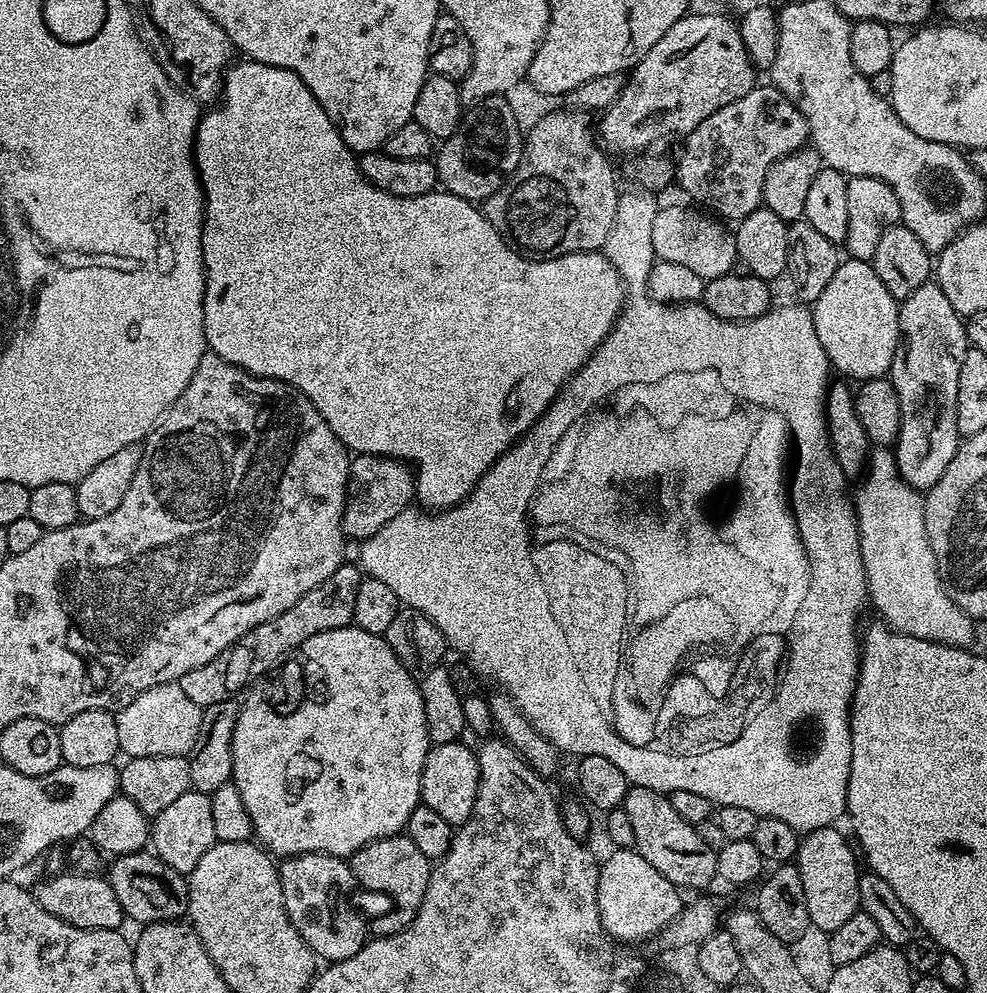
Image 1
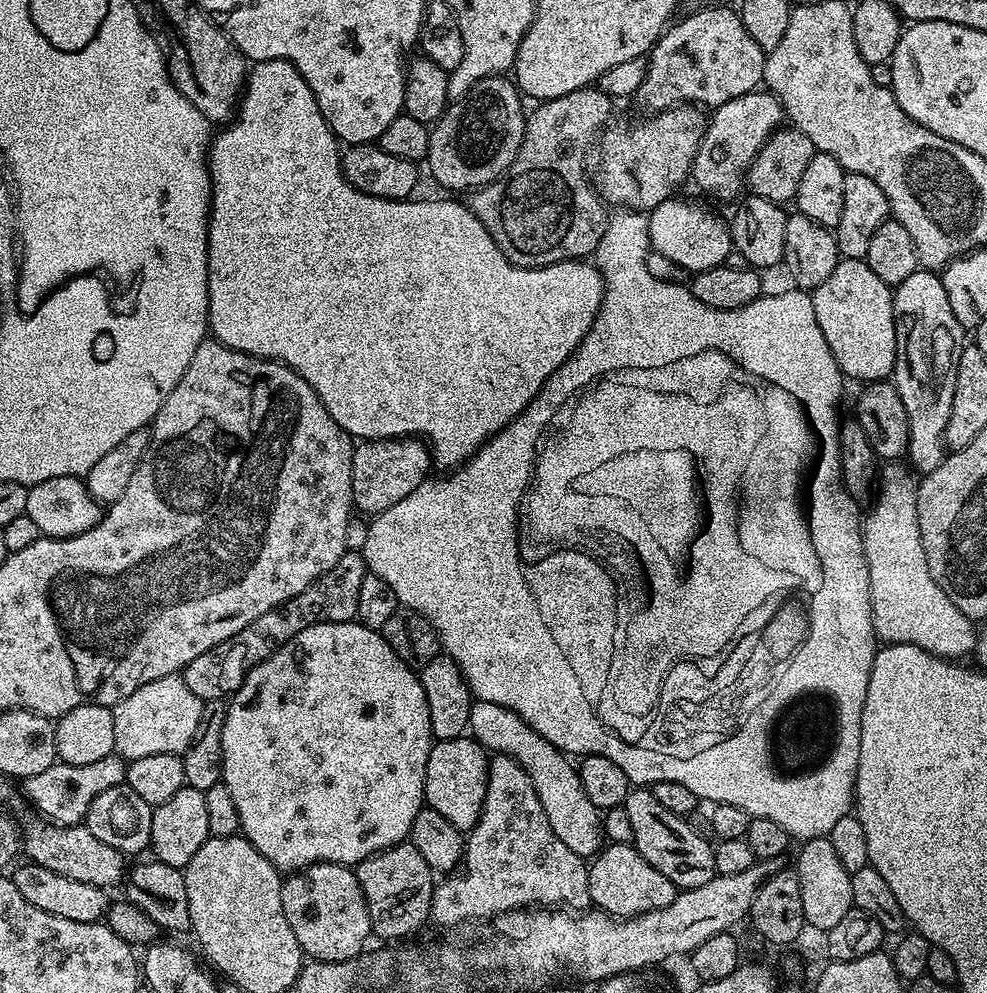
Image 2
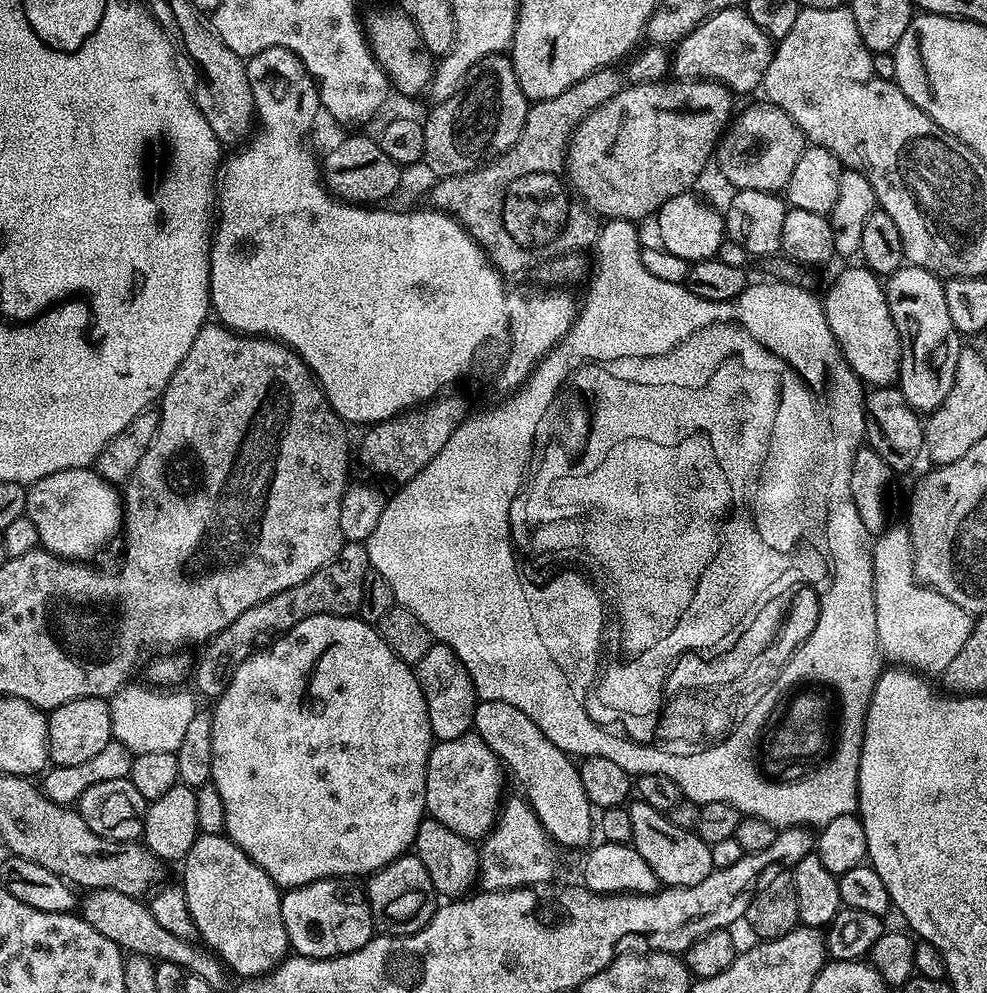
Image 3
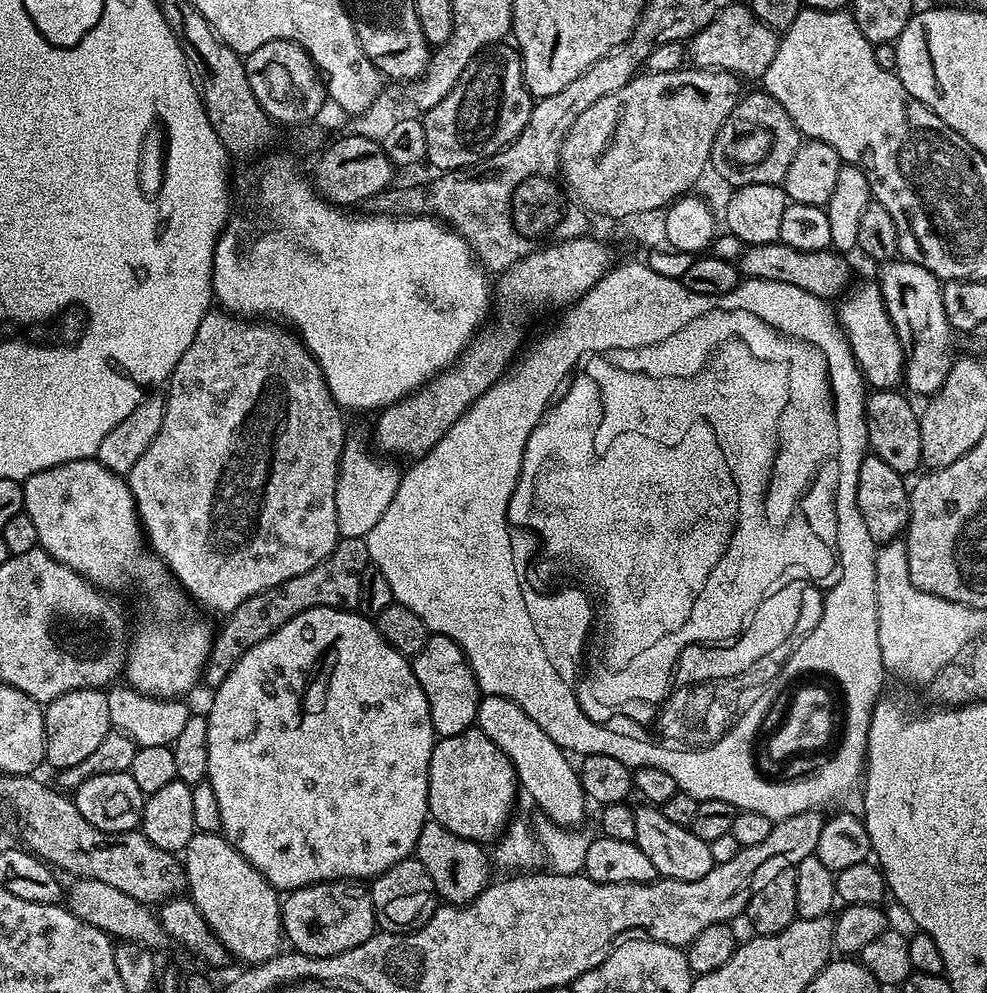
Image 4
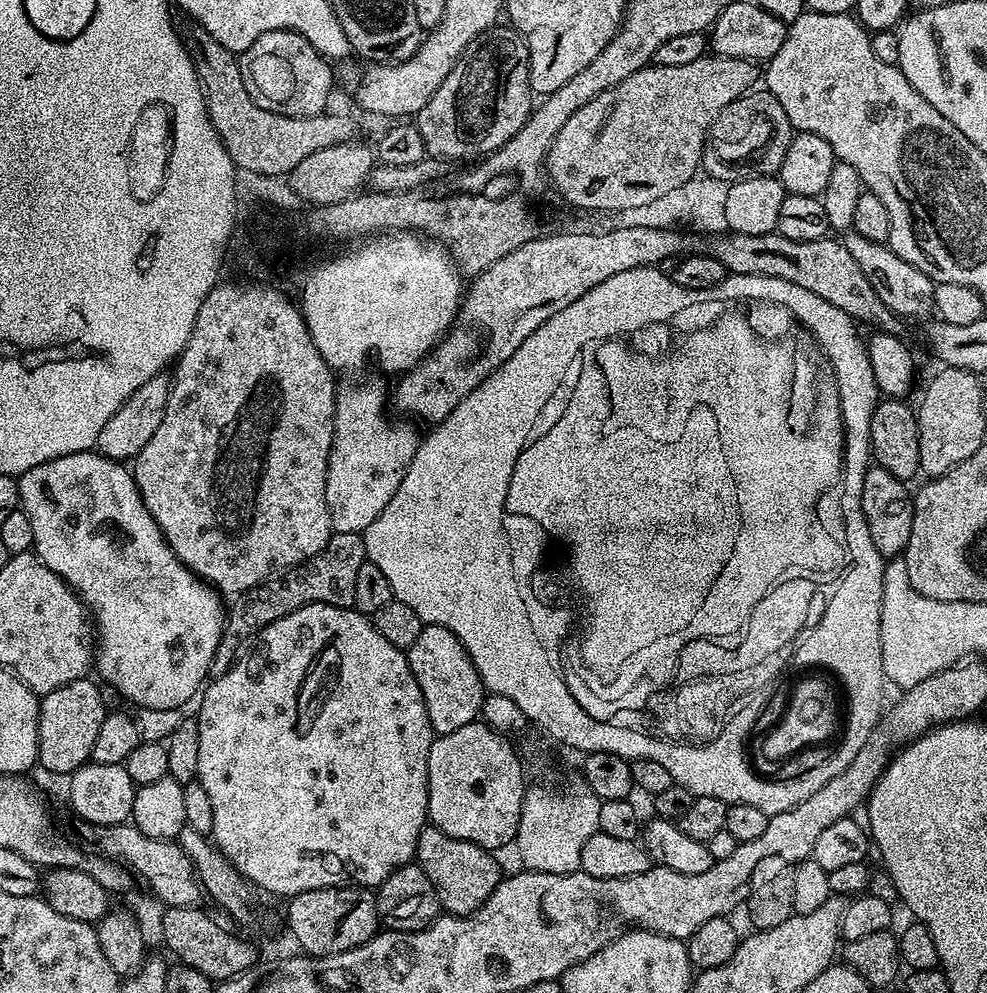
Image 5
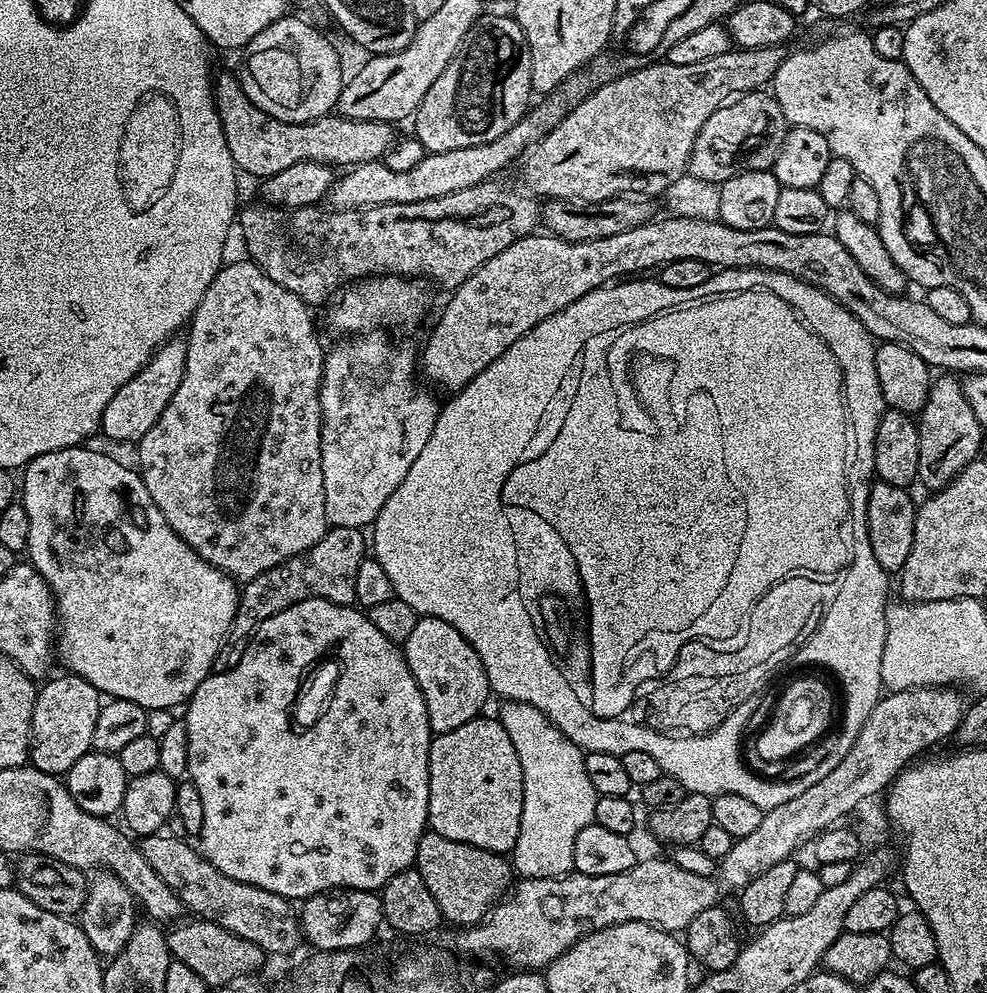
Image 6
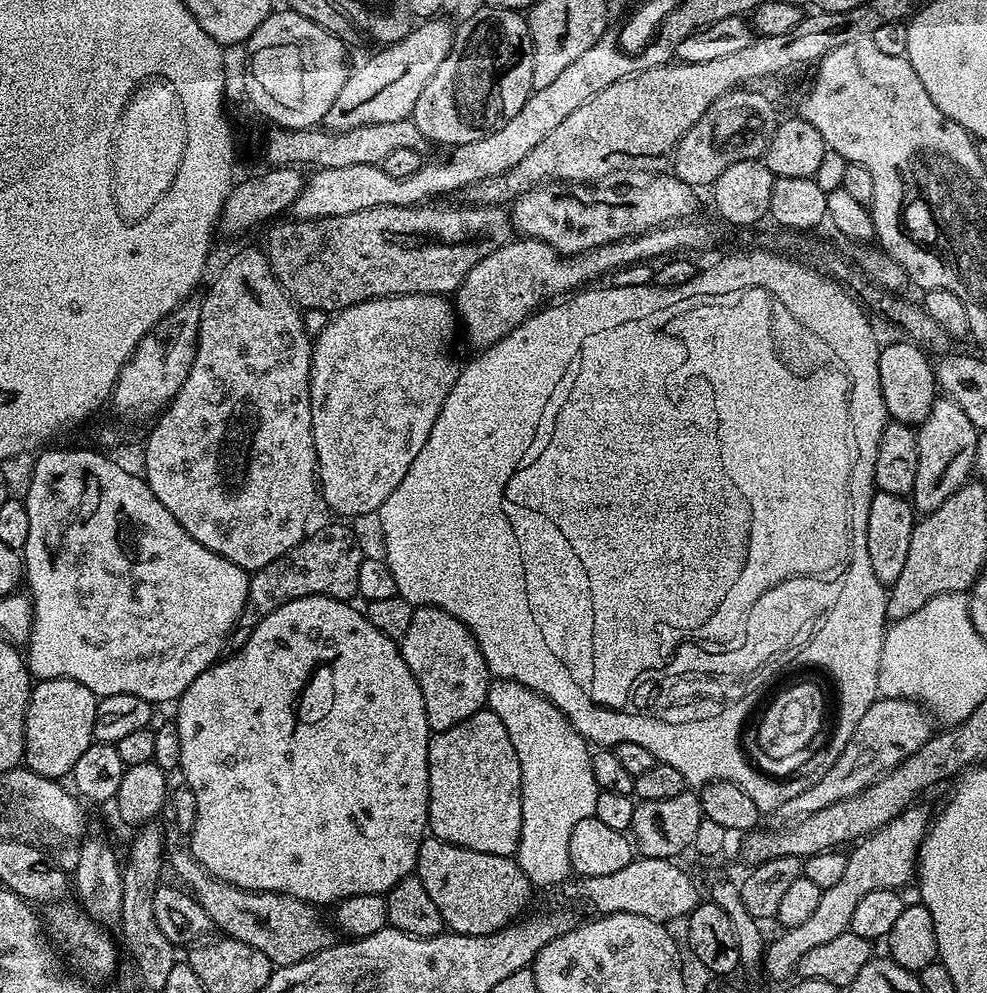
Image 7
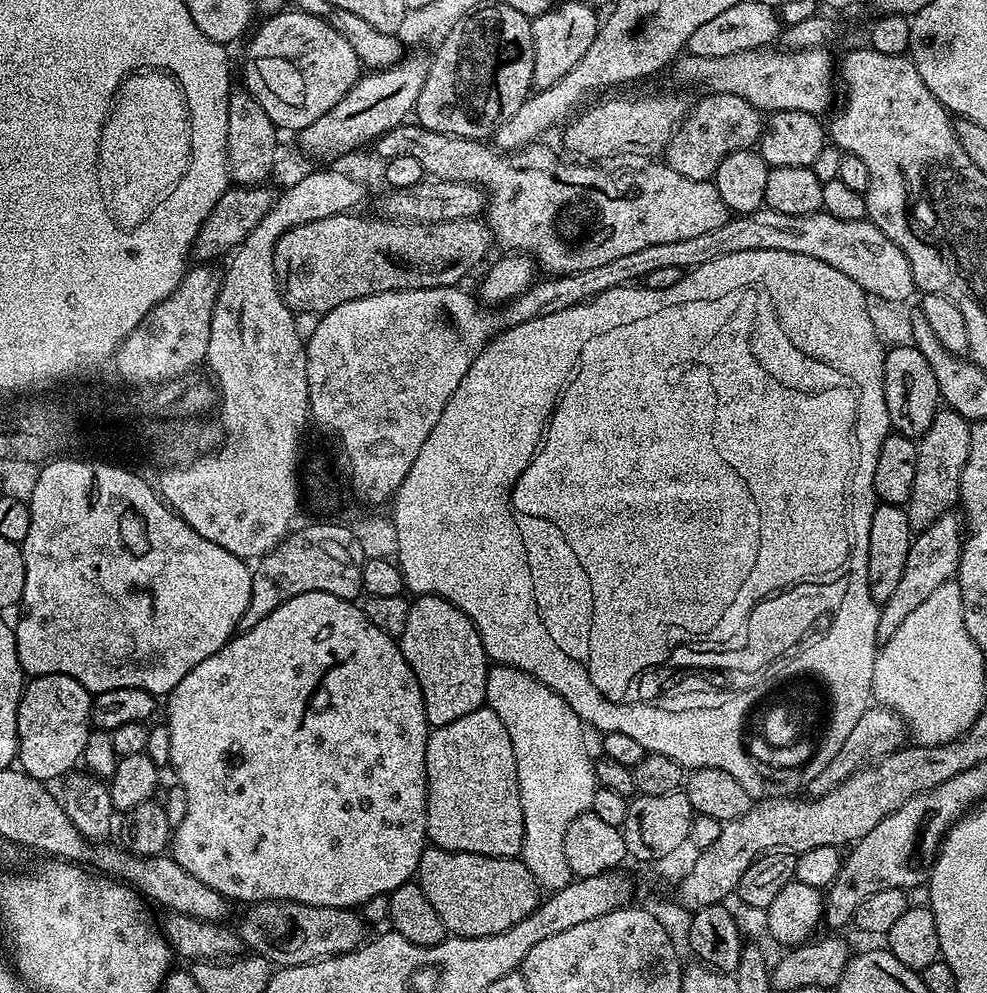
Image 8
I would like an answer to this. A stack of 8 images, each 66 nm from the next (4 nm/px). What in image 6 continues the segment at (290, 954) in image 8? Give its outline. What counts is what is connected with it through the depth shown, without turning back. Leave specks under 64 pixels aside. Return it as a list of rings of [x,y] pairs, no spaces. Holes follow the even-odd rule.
[[[164,835],[143,837],[138,844],[139,850],[146,862],[150,862],[154,874],[158,874],[158,878],[162,878],[174,894],[178,894],[193,917],[214,922],[230,930],[230,934],[238,934],[238,938],[254,942],[254,946],[261,948],[265,954],[292,952],[302,944],[300,917],[293,901],[270,890],[232,880],[218,871],[193,845],[192,849],[183,835]]]

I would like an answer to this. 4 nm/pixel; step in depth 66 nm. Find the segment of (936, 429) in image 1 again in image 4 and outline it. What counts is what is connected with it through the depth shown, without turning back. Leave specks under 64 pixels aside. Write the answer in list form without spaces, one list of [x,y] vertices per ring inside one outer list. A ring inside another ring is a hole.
[[[903,258],[881,263],[879,268],[880,293],[888,317],[892,319],[894,330],[904,347],[903,383],[906,388],[908,384],[909,393],[917,392],[923,398],[931,398],[942,386],[942,382],[946,382],[946,374],[950,374],[954,359],[954,330],[946,318],[945,308],[942,307],[941,277],[930,274],[928,268]]]

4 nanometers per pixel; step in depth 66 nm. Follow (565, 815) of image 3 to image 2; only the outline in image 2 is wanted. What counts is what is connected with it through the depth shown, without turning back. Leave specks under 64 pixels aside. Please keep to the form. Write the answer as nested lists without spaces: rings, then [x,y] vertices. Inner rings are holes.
[[[475,699],[470,710],[468,729],[469,735],[478,741],[485,751],[512,756],[523,766],[531,778],[539,801],[542,802],[551,829],[574,854],[590,858],[600,851],[604,844],[600,810],[586,796],[579,771],[574,764],[570,764],[571,759],[565,753],[552,743],[546,742],[516,712],[498,703]]]

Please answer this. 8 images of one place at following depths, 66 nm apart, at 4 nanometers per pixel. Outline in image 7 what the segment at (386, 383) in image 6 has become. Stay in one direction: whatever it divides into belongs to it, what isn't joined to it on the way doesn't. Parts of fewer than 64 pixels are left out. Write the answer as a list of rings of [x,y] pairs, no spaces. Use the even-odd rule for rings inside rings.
[[[430,294],[400,295],[380,297],[374,300],[364,300],[362,303],[352,304],[335,313],[331,320],[315,337],[312,347],[310,400],[311,400],[311,432],[314,434],[314,446],[317,463],[318,486],[321,499],[327,506],[340,516],[366,516],[375,515],[384,505],[386,498],[402,478],[406,476],[409,466],[418,456],[422,446],[426,446],[426,438],[430,438],[430,430],[434,430],[434,421],[438,414],[442,414],[442,402],[446,402],[446,394],[456,381],[458,363],[448,353],[452,344],[452,335],[458,332],[458,313],[451,299],[443,295]]]

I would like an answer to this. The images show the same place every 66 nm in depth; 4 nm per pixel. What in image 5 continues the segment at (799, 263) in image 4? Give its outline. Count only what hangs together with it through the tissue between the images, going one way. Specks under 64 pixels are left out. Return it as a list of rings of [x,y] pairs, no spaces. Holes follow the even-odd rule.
[[[777,231],[753,236],[747,236],[741,232],[720,234],[713,239],[716,241],[710,248],[710,254],[715,260],[722,262],[725,273],[734,276],[769,276],[770,278],[782,278],[786,282],[794,282],[794,286],[802,286],[802,290],[810,290],[814,294],[818,294],[818,298],[826,298],[826,302],[830,302],[830,306],[838,306],[838,310],[842,310],[853,320],[857,322],[865,320],[868,324],[877,324],[875,327],[879,331],[895,333],[896,327],[902,324],[901,317],[895,316],[884,305],[882,298],[878,298],[878,294],[874,294],[874,286],[870,286],[866,274],[862,274],[858,262],[854,262],[850,250],[846,250],[844,243],[839,239],[832,239],[836,238],[798,242],[794,238],[780,235]]]

